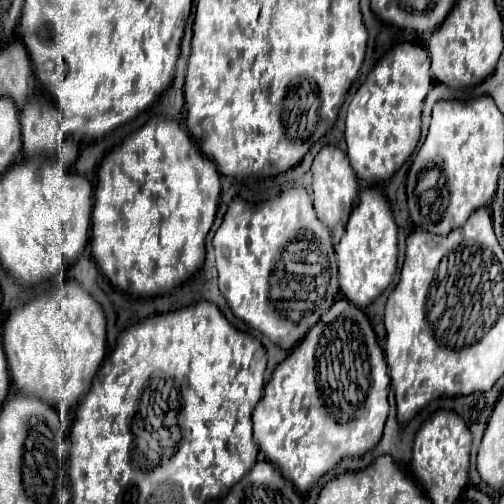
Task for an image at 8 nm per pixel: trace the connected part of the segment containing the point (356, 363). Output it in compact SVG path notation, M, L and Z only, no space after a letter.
M339 297L333 307L325 311L321 323L275 367L261 401L253 409L253 437L267 459L279 467L283 477L289 479L297 491L305 493L331 471L341 457L361 457L379 443L389 413L389 383L387 363L365 311L353 307L345 297Z

